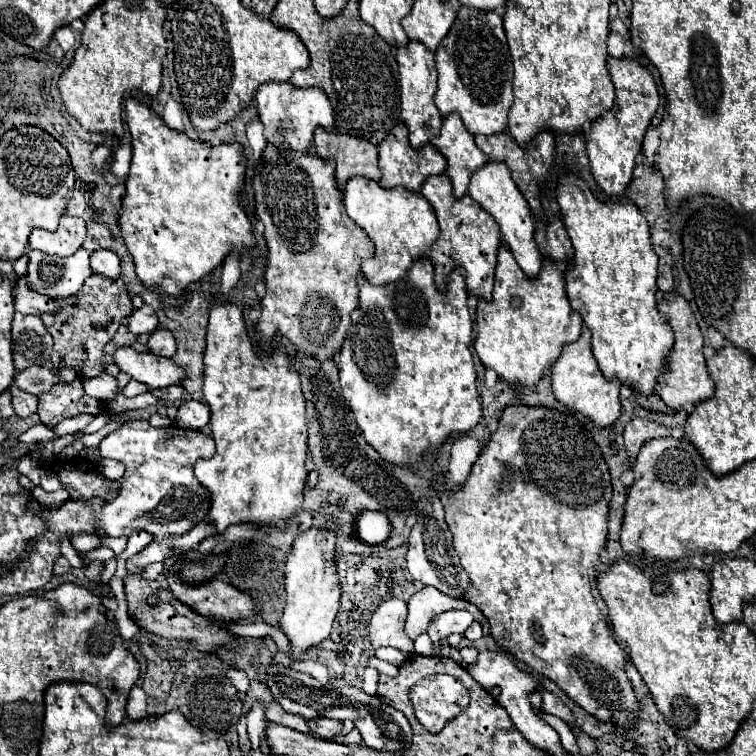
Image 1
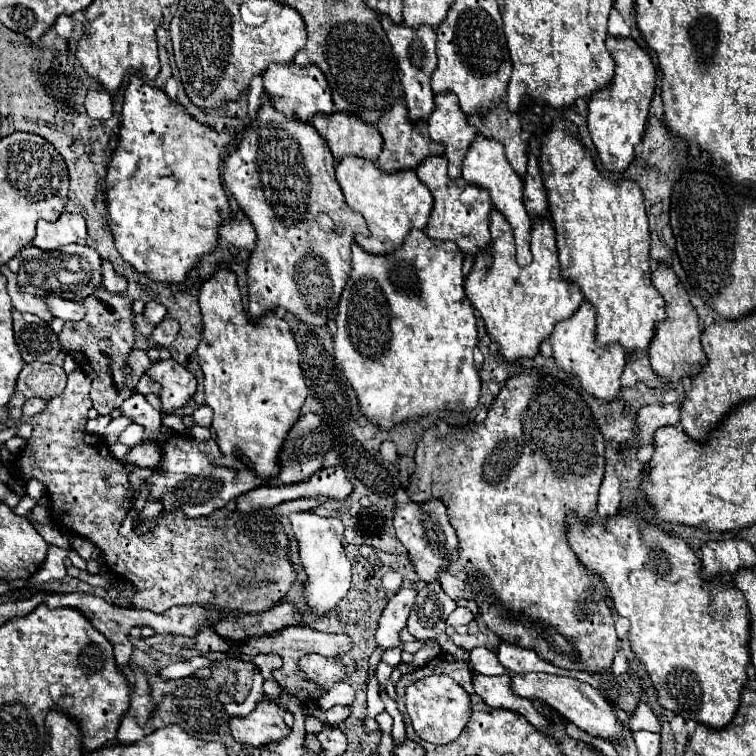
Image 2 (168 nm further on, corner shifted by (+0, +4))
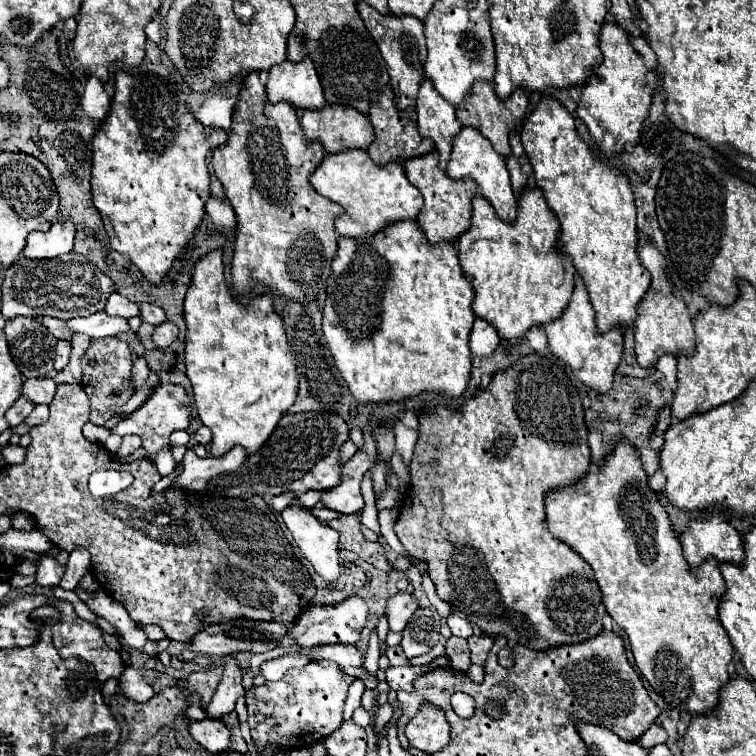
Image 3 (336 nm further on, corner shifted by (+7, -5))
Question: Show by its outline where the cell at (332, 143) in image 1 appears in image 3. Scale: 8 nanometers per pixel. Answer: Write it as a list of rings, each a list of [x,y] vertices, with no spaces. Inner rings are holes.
[[[325,104],[321,110],[305,110],[301,114],[301,126],[309,140],[321,142],[325,152],[331,152],[331,154],[347,150],[347,148],[367,150],[375,138],[369,118],[365,114],[353,110],[353,106],[341,106],[341,104]]]

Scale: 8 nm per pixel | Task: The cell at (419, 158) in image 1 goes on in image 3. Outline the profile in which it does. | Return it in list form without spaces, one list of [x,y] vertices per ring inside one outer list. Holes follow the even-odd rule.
[[[387,86],[379,100],[373,102],[373,106],[369,108],[369,120],[375,128],[375,140],[373,144],[367,148],[367,154],[379,164],[389,164],[389,162],[405,162],[413,156],[421,156],[421,154],[427,154],[427,152],[433,152],[435,150],[435,144],[431,138],[423,138],[419,136],[419,130],[417,130],[417,112],[415,108],[405,108],[405,110],[399,110],[397,104],[395,104],[395,96],[393,96],[393,90],[391,86]]]

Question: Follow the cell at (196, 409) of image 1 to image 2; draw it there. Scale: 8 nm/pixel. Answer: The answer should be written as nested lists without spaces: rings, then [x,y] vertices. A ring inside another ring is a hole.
[[[202,405],[202,407],[198,407],[198,409],[192,413],[192,419],[194,419],[194,425],[210,427],[210,423],[212,423],[212,409],[210,409],[208,405]]]

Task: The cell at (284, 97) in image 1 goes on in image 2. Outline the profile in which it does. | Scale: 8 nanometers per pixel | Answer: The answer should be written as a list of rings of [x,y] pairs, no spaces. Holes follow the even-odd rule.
[[[294,63],[270,65],[268,71],[262,75],[262,79],[264,79],[264,91],[270,99],[270,103],[274,105],[276,111],[284,113],[288,119],[298,119],[302,123],[310,123],[312,117],[318,113],[322,113],[322,115],[334,113],[334,105],[332,105],[326,77],[316,67],[300,69]]]

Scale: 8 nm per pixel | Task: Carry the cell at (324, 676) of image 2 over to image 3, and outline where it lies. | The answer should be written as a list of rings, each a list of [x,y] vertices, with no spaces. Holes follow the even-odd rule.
[[[317,660],[309,662],[305,668],[287,670],[285,678],[279,682],[265,682],[247,690],[247,722],[251,738],[257,744],[257,752],[263,752],[267,746],[287,752],[295,748],[309,748],[333,734],[333,730],[343,722],[343,702],[351,682],[353,676],[347,676],[335,662]]]

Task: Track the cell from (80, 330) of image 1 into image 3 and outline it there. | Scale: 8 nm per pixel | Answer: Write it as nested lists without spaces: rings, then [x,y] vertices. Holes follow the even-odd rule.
[[[119,338],[91,340],[91,346],[85,352],[81,366],[83,366],[83,382],[81,384],[89,396],[89,402],[91,402],[91,422],[97,426],[103,426],[133,396],[131,350],[129,350],[127,342],[123,342]]]

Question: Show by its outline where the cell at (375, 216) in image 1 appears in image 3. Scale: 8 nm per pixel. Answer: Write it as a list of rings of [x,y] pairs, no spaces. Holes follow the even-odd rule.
[[[365,150],[325,154],[317,170],[309,176],[309,182],[321,196],[337,202],[345,210],[345,214],[335,218],[335,230],[349,238],[373,236],[373,232],[377,234],[381,228],[397,220],[415,220],[423,206],[421,192],[407,182],[405,170],[399,162],[377,166]]]

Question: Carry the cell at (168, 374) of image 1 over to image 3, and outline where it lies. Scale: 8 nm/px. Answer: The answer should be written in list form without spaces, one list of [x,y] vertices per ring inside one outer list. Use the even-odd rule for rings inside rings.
[[[159,384],[159,386],[153,390],[153,394],[149,396],[149,400],[147,400],[139,410],[135,410],[127,420],[119,422],[119,424],[113,428],[113,434],[119,434],[119,436],[135,434],[135,436],[141,438],[143,448],[145,448],[149,454],[155,454],[155,452],[159,452],[163,446],[169,444],[169,436],[171,436],[175,430],[187,430],[187,428],[189,428],[189,422],[191,422],[191,404],[189,404],[187,392],[185,392],[181,386]]]

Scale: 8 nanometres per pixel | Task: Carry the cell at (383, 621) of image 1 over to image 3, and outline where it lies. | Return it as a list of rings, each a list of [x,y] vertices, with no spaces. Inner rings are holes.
[[[399,592],[399,594],[391,596],[389,602],[387,602],[389,630],[401,632],[407,626],[409,618],[415,614],[417,608],[419,608],[419,602],[415,600],[415,596],[411,596],[407,592]]]

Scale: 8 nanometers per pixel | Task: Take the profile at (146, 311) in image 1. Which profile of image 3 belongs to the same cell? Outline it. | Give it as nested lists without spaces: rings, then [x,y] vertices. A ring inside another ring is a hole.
[[[143,302],[139,308],[141,308],[141,320],[143,320],[143,322],[147,322],[147,324],[159,326],[159,324],[163,324],[163,322],[167,320],[167,316],[165,316],[163,308],[159,308],[159,306],[155,306],[155,304]]]

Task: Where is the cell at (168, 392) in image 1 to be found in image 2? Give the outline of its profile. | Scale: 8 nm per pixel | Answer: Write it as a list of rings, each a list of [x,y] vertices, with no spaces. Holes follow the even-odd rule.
[[[142,375],[142,379],[138,381],[138,385],[136,385],[136,391],[138,393],[142,393],[142,395],[148,395],[148,393],[160,393],[160,387],[158,387],[158,383],[156,381],[152,381],[148,375]]]

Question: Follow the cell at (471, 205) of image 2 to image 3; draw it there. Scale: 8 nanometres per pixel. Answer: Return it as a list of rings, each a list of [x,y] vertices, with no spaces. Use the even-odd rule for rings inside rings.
[[[437,152],[409,158],[403,166],[405,166],[409,182],[419,188],[419,192],[423,194],[423,200],[425,200],[425,204],[417,216],[417,222],[419,222],[421,230],[425,232],[427,240],[431,244],[437,244],[441,240],[449,240],[449,242],[457,240],[471,224],[471,198],[477,194],[477,184],[473,182],[473,178],[467,178],[467,176],[461,180],[449,178],[437,166]]]

